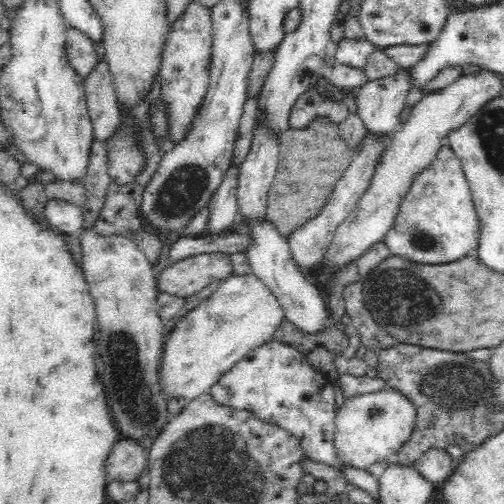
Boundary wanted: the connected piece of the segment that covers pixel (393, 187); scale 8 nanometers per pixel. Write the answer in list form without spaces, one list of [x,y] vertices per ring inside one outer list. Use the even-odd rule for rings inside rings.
[[[485,70],[478,75],[463,75],[453,84],[436,92],[424,93],[422,99],[411,108],[402,128],[388,138],[366,190],[358,197],[350,215],[335,230],[326,258],[309,273],[313,281],[317,283],[320,278],[324,280],[331,275],[324,266],[325,262],[335,262],[340,268],[350,260],[354,261],[373,244],[383,240],[385,234],[393,228],[401,210],[400,204],[406,198],[416,174],[420,174],[437,160],[443,148],[442,140],[448,137],[450,132],[466,125],[490,100],[500,96],[502,86],[502,76]]]

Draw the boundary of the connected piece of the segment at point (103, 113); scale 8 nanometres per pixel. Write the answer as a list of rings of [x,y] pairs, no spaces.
[[[105,56],[96,61],[92,72],[83,80],[87,108],[93,123],[93,137],[107,142],[118,130],[123,114]]]

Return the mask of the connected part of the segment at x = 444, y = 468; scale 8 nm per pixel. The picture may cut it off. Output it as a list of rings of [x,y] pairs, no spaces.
[[[429,448],[413,462],[414,467],[435,487],[439,487],[454,470],[455,460],[446,449]]]

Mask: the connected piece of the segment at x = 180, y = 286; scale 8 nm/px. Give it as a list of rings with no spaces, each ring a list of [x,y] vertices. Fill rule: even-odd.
[[[202,253],[170,263],[157,278],[157,289],[186,298],[213,280],[230,275],[230,259],[225,253]]]

